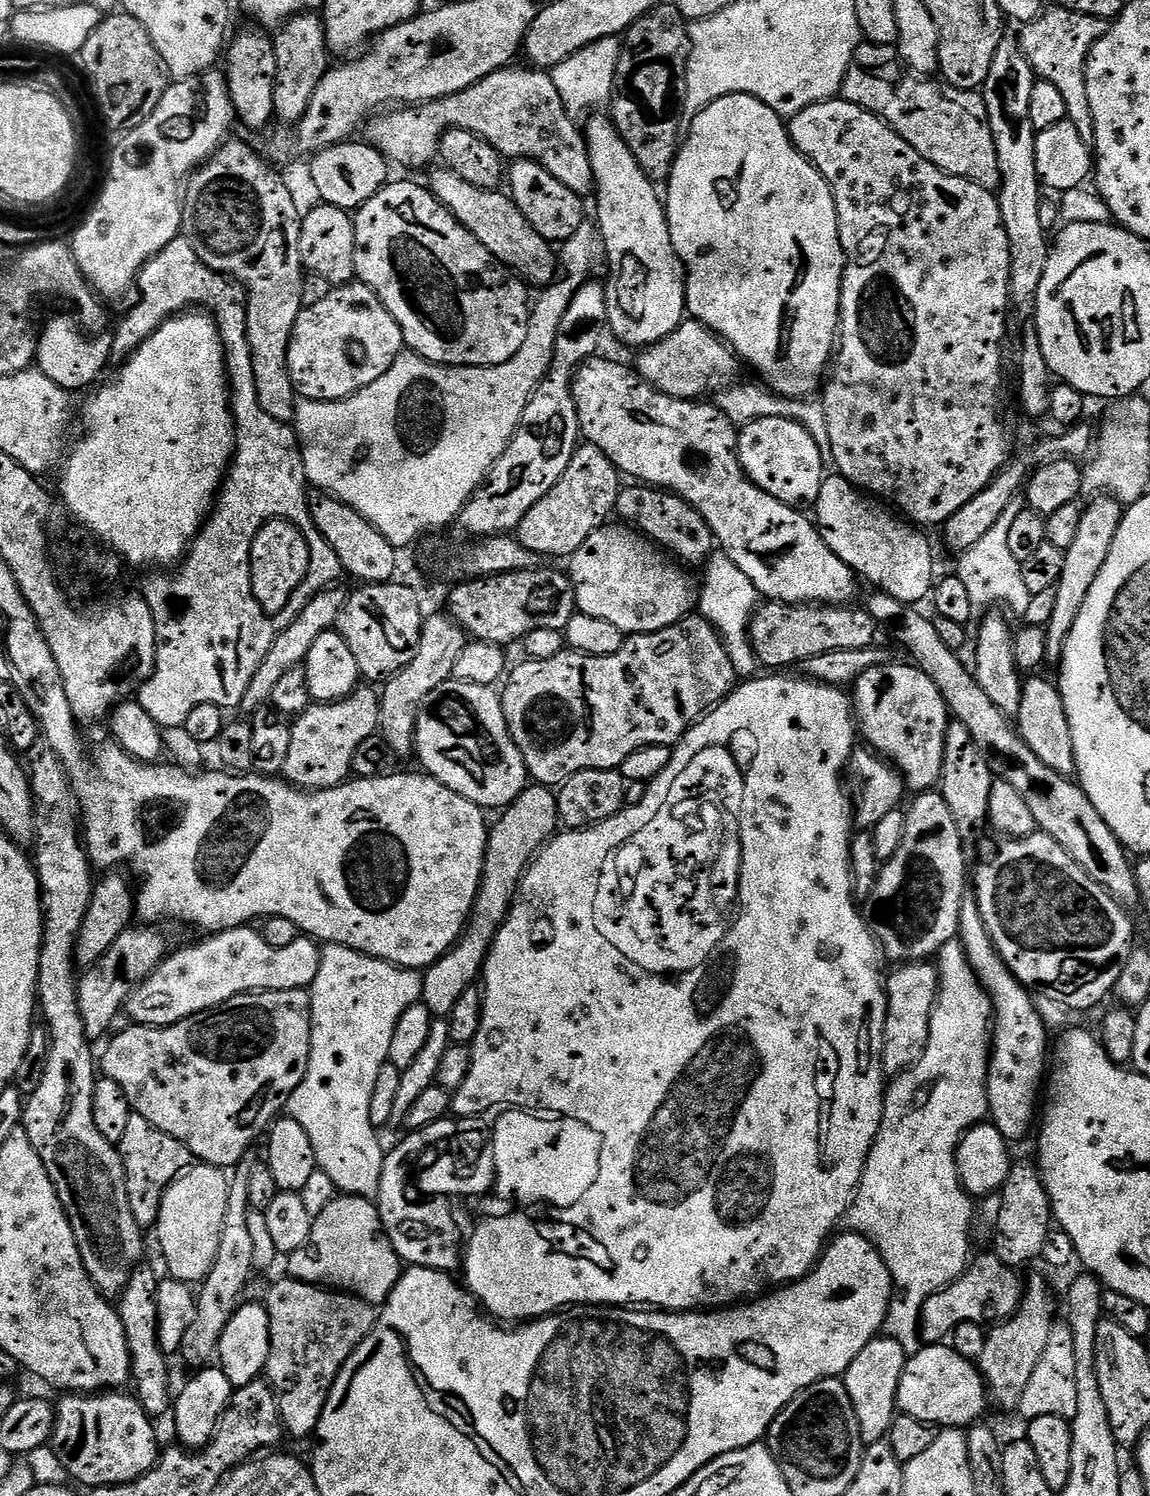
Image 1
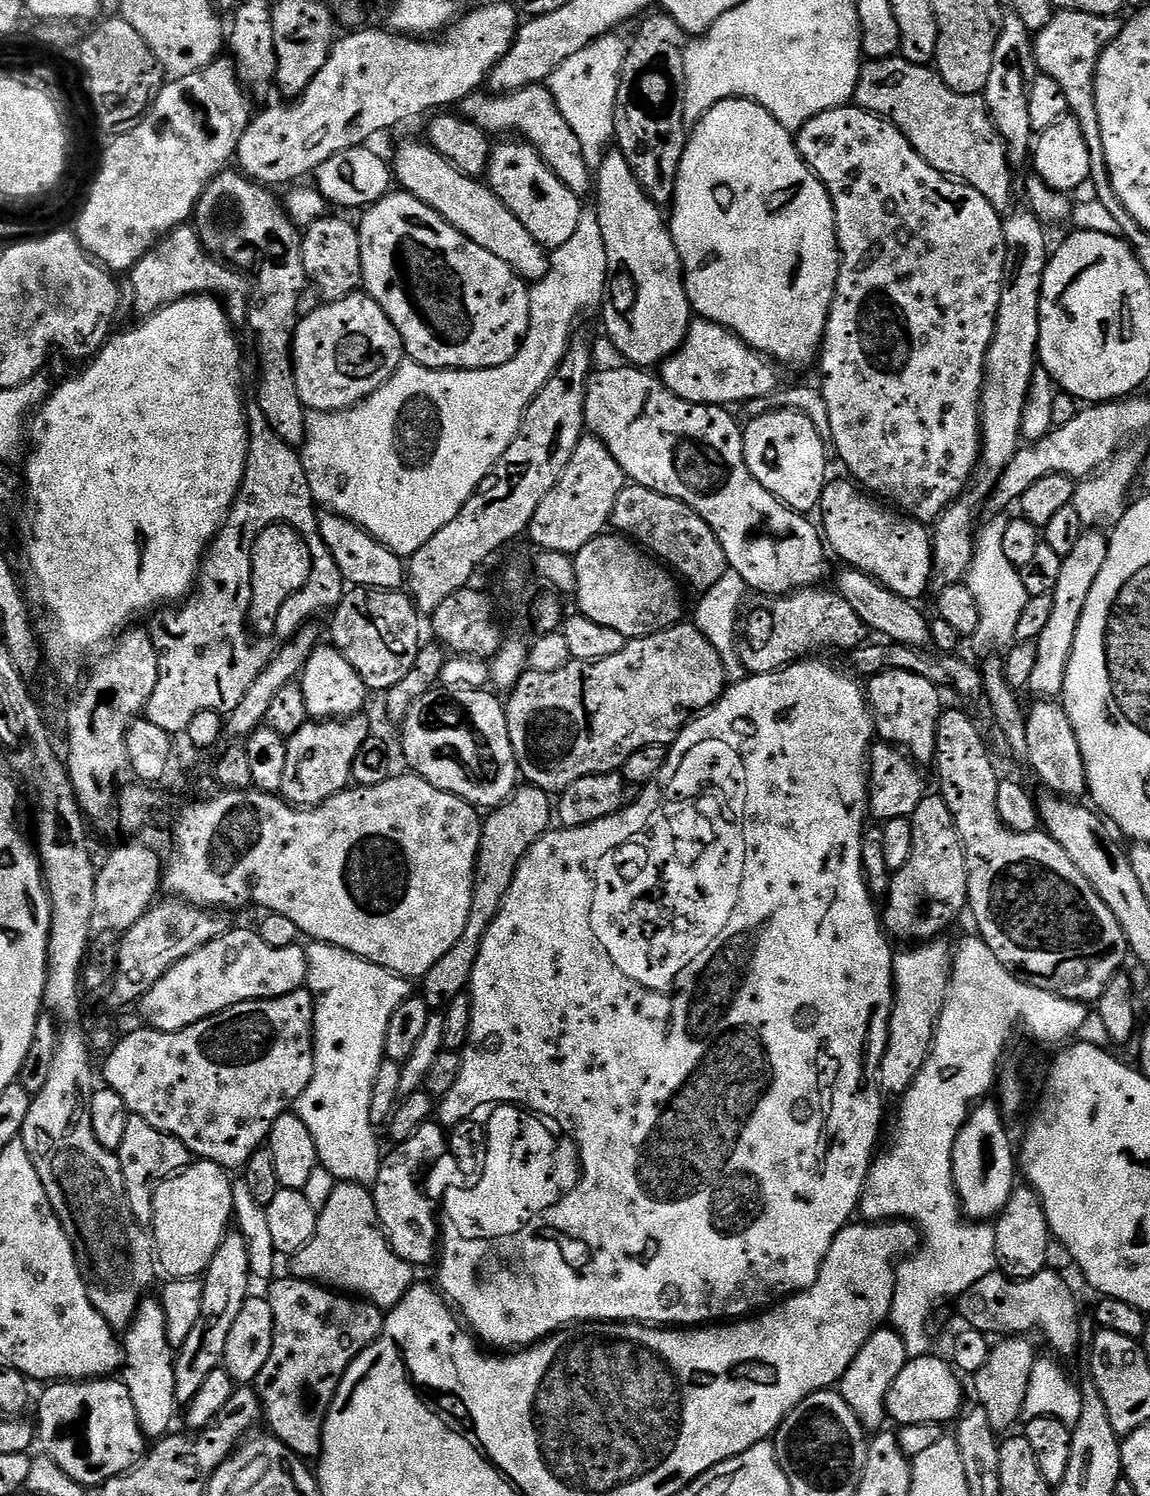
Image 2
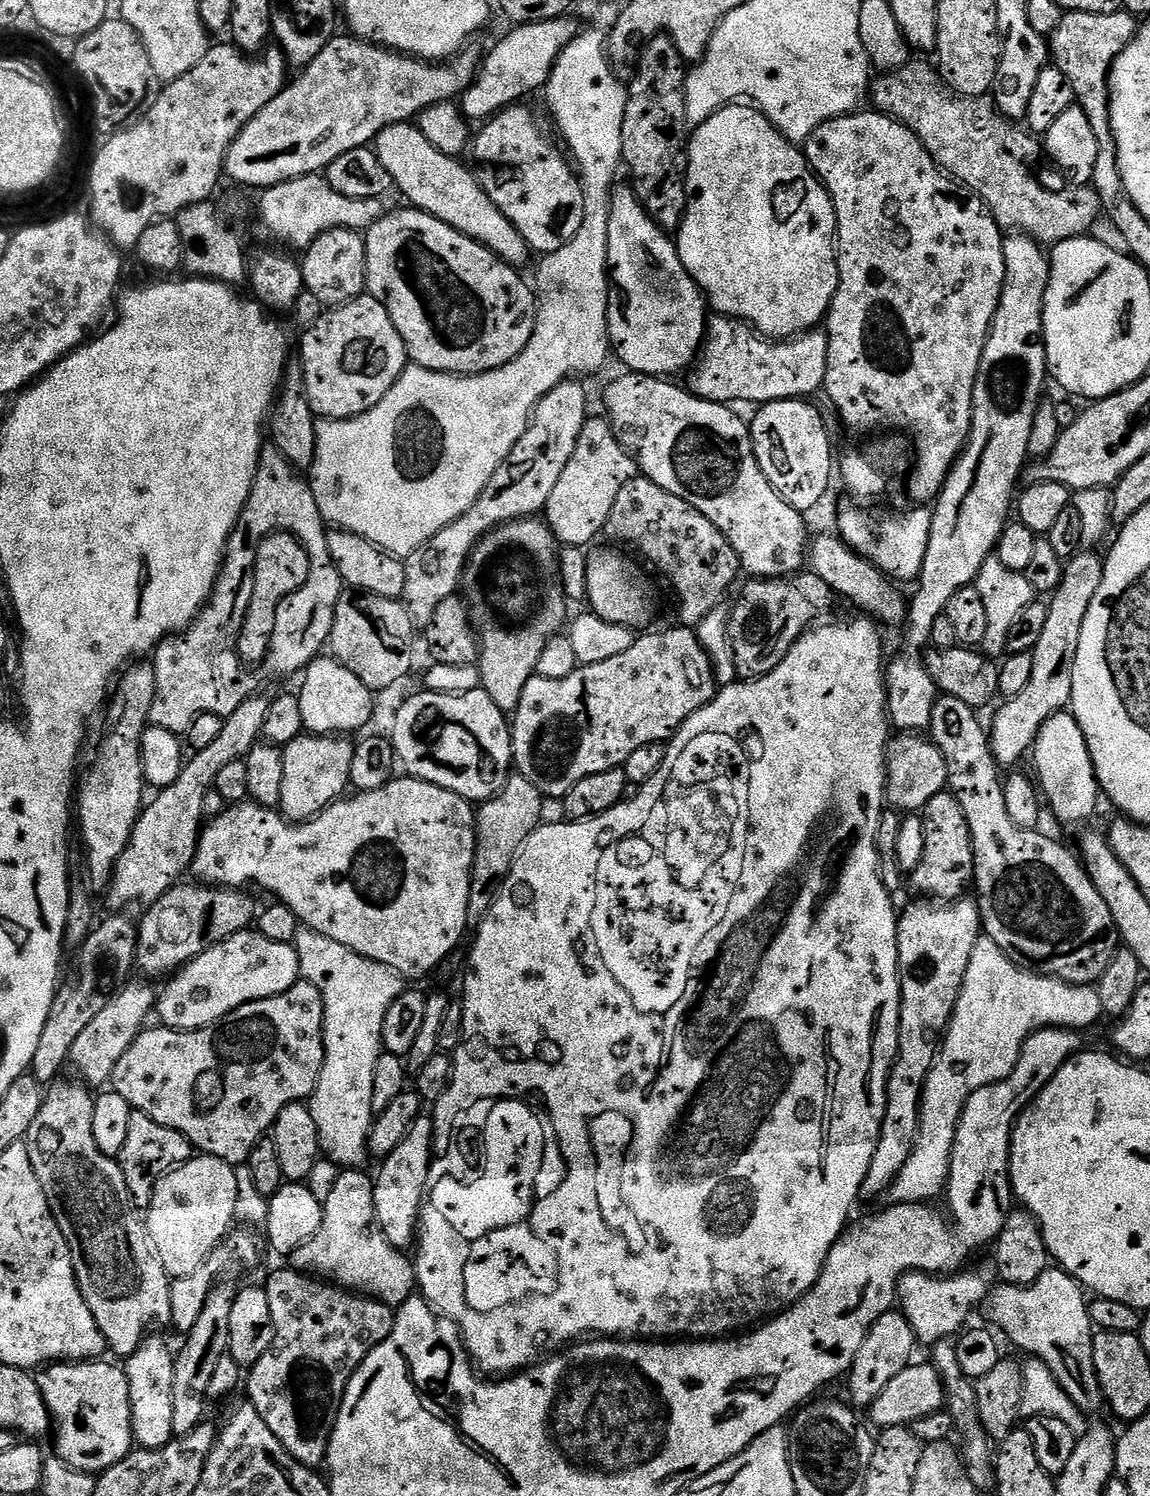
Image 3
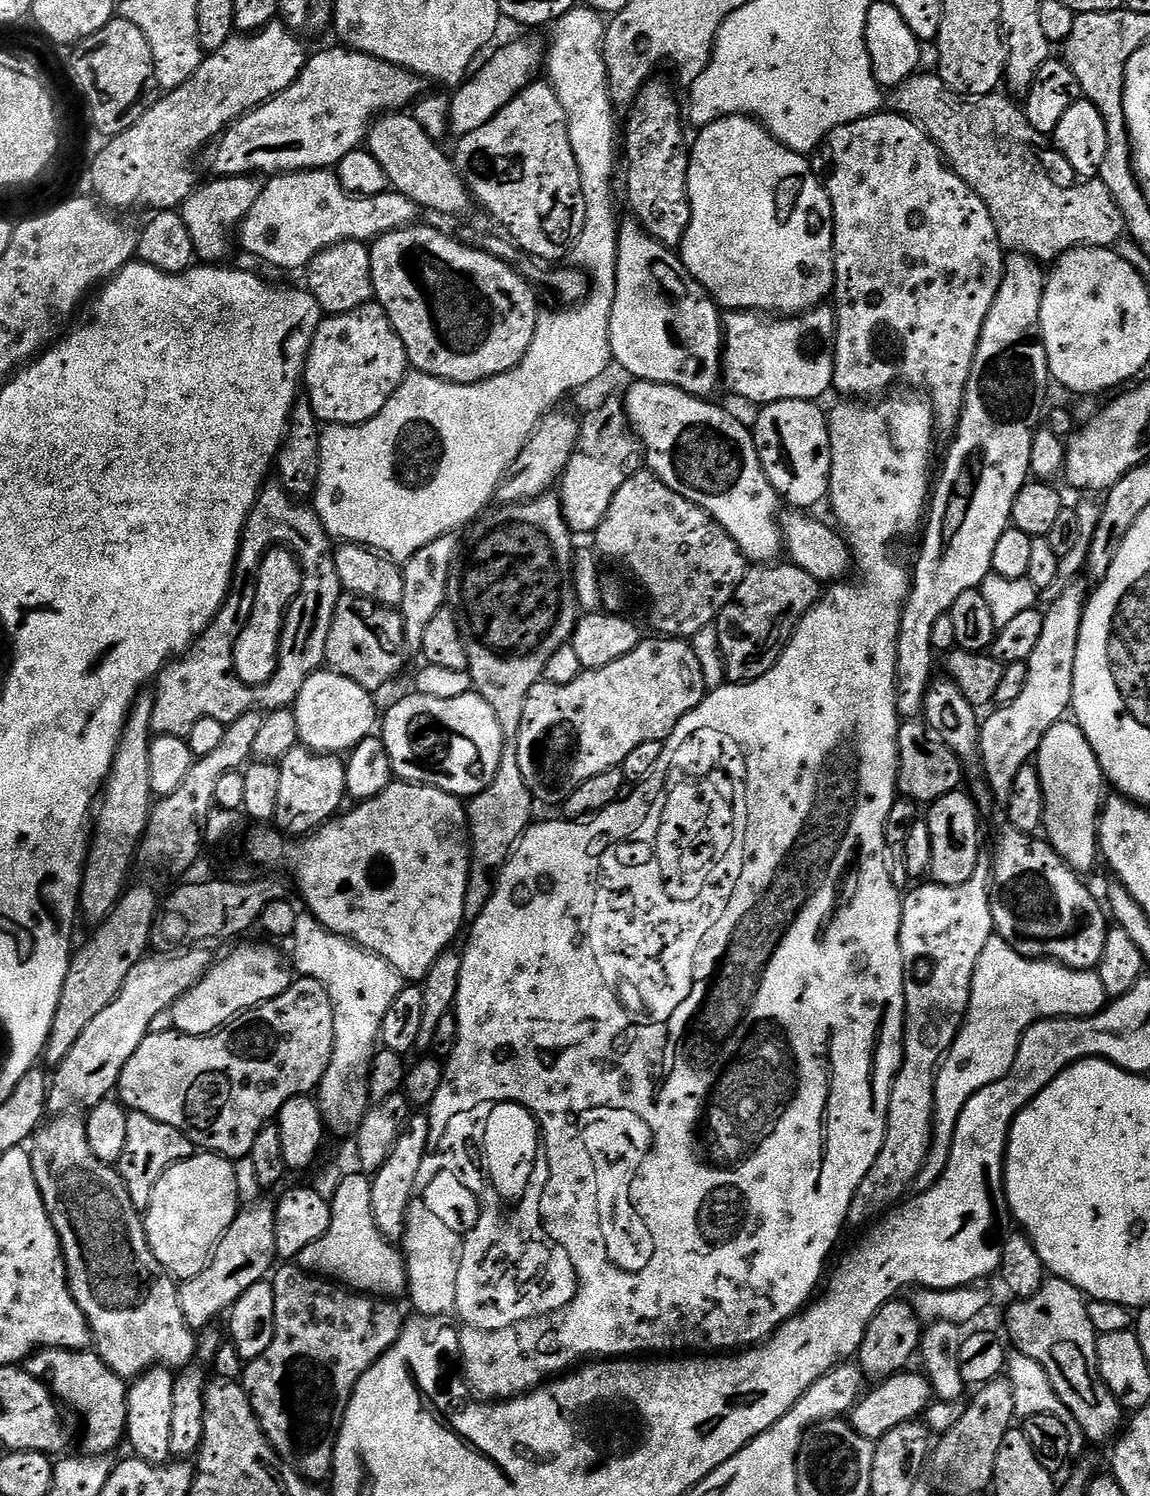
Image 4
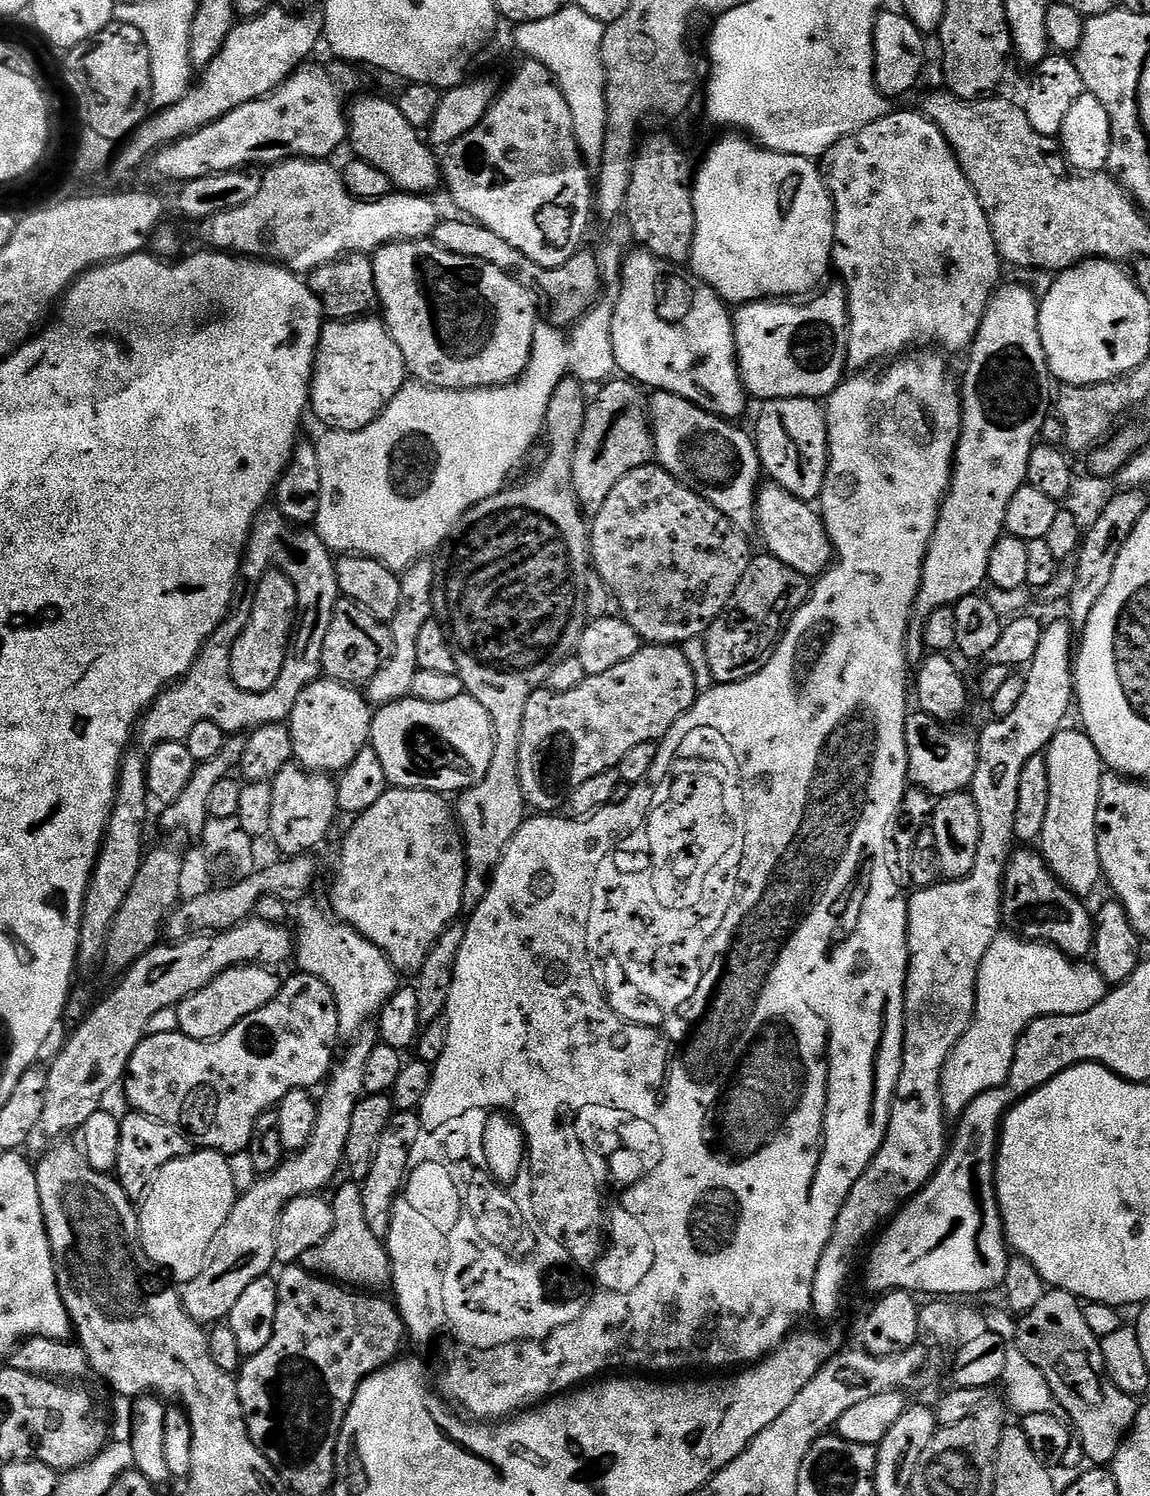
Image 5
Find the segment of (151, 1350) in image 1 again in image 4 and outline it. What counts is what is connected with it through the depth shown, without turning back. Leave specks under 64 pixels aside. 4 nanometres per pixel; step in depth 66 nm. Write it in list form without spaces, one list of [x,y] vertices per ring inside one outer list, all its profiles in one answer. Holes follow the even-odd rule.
[[[159,1366],[149,1368],[147,1372],[135,1377],[128,1384],[128,1401],[126,1402],[126,1444],[132,1447],[131,1455],[137,1460],[151,1464],[167,1465],[173,1459],[170,1450],[170,1425],[174,1414],[174,1382],[176,1376],[167,1368]]]

